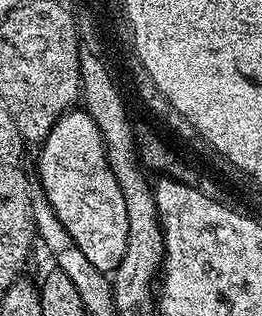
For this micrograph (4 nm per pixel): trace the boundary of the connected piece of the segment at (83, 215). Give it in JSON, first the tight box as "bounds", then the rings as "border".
{"bounds":[39,109,128,273],"border":[[[73,109],[65,113],[39,144],[40,187],[45,199],[54,209],[58,221],[66,225],[66,233],[74,237],[74,245],[94,265],[105,273],[115,272],[126,257],[128,222],[126,197],[118,185],[118,177],[110,169],[104,135],[87,110]]]}

